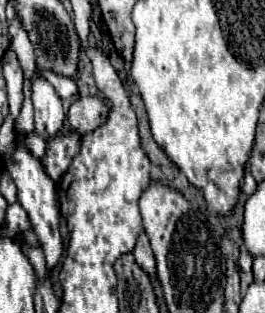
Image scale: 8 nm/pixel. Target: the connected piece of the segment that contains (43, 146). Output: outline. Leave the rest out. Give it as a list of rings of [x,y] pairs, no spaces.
[[[36,133],[34,135],[30,135],[28,139],[26,139],[26,147],[30,147],[30,151],[34,151],[34,155],[38,155],[40,159],[46,155],[46,149],[48,149],[48,143],[42,139],[42,137],[38,137]]]

